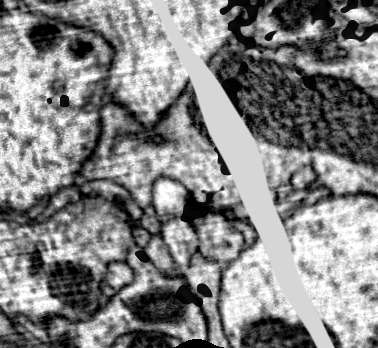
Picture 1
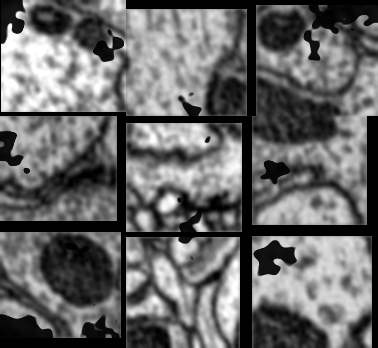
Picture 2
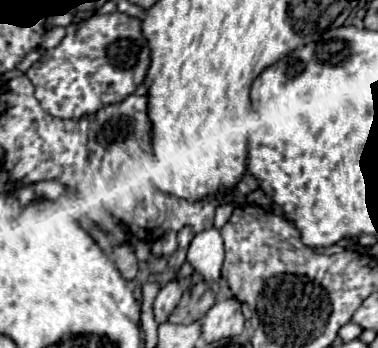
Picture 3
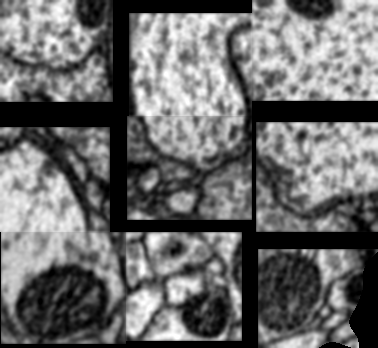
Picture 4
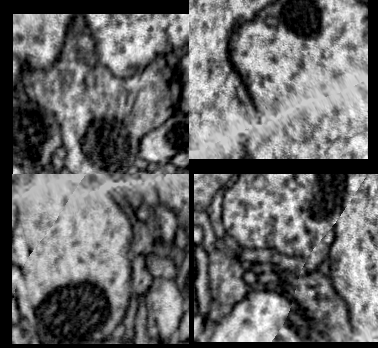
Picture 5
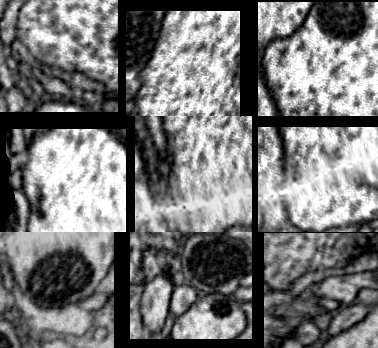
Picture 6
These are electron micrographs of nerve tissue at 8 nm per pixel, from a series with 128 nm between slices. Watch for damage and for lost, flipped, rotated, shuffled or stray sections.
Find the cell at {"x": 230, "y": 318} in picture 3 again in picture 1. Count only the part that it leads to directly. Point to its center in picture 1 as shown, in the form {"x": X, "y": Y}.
{"x": 119, "y": 274}

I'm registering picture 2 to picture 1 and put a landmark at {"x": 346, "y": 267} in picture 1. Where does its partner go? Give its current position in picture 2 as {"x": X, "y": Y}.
{"x": 325, "y": 278}

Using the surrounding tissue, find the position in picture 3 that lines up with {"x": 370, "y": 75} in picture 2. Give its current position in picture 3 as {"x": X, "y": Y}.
{"x": 21, "y": 91}

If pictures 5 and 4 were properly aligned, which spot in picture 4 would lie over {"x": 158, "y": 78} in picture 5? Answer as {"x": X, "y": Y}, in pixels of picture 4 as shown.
{"x": 337, "y": 227}

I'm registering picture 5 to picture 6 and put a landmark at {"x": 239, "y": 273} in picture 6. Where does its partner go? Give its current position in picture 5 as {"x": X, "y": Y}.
{"x": 60, "y": 147}

